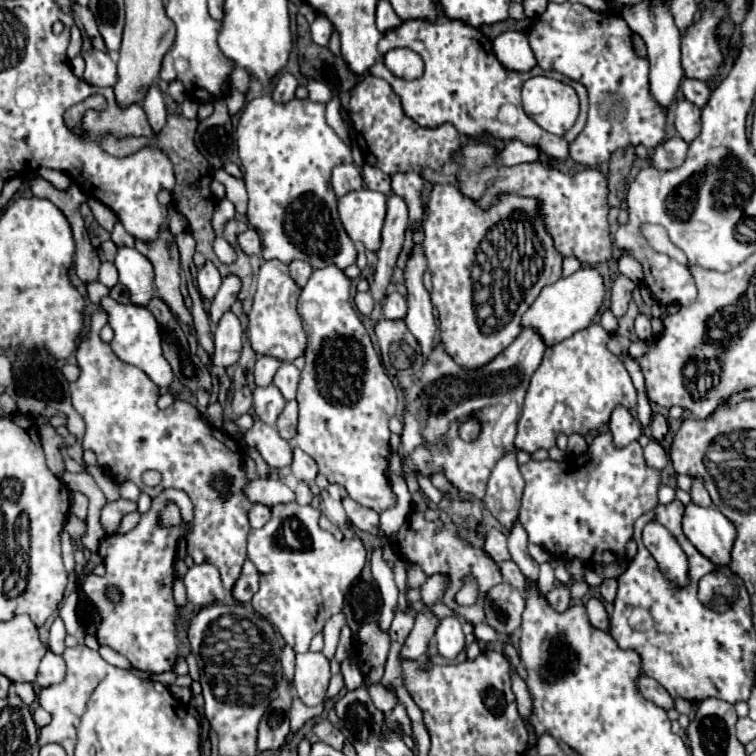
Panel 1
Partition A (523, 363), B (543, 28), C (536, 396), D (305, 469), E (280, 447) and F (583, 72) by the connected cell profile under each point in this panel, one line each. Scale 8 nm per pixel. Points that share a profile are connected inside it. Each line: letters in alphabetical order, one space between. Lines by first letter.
A
B F
C
D
E

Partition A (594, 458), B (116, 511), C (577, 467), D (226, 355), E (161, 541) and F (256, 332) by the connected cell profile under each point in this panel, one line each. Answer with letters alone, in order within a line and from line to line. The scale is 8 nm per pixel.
A C
B
D
E
F

